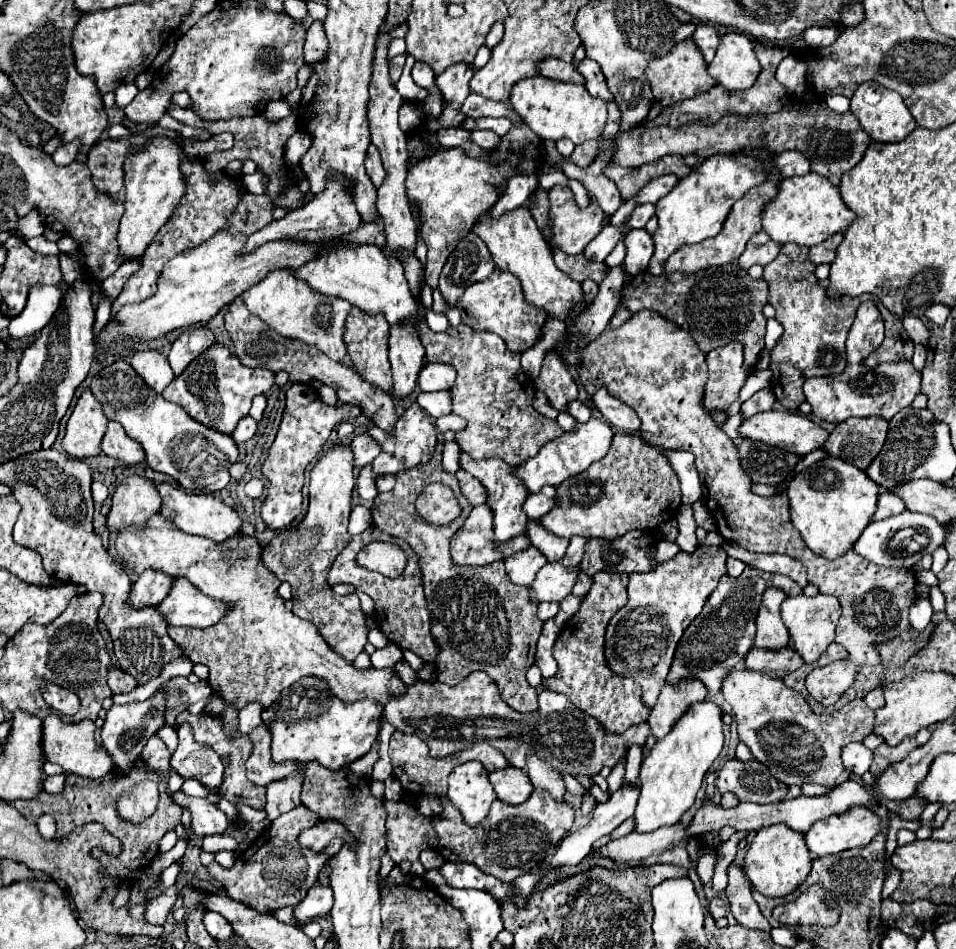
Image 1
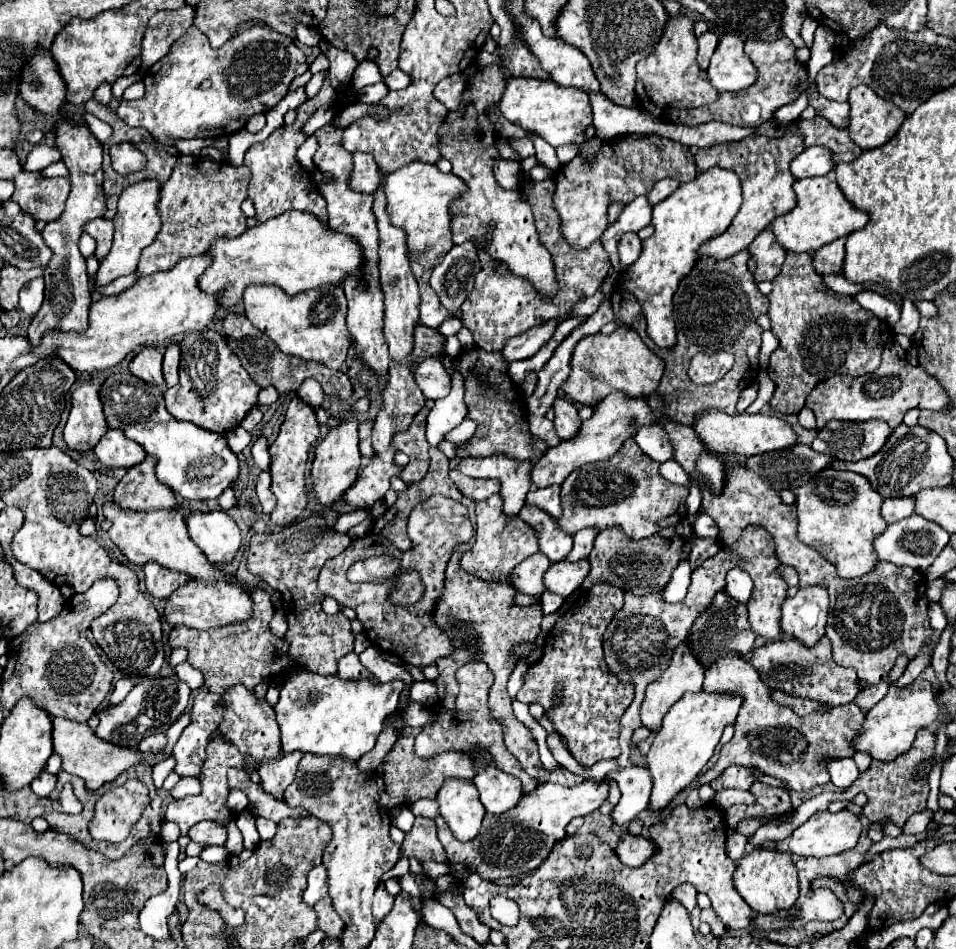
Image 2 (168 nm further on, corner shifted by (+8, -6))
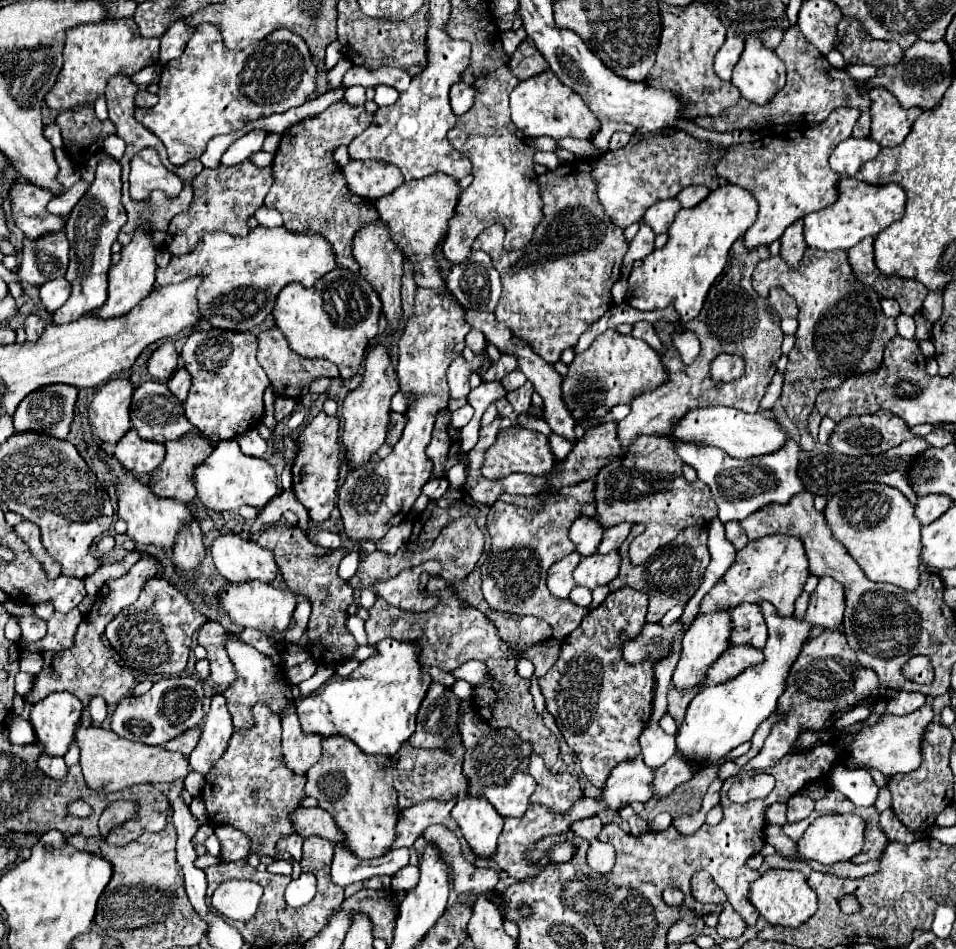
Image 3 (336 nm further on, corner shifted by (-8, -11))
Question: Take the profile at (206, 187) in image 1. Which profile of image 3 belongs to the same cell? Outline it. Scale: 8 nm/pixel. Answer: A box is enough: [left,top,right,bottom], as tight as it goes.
[164,160,272,254]

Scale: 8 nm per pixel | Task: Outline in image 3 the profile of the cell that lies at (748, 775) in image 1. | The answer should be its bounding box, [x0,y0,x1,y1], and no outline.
[788,794,814,822]

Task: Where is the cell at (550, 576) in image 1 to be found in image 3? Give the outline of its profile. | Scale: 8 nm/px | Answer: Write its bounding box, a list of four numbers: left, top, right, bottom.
[574,550,620,590]

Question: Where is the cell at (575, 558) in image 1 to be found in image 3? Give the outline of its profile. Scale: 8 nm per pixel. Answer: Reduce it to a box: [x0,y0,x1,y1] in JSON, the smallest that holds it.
[598,522,632,554]

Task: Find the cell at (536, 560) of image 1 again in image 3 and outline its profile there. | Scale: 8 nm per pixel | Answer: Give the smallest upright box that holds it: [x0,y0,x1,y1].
[548,552,582,598]

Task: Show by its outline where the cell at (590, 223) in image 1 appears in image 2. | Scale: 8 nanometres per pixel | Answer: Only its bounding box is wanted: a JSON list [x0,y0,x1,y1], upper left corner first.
[554,133,696,249]

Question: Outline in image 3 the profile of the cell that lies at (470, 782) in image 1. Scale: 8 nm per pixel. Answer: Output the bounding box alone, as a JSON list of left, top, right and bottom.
[452,796,504,858]

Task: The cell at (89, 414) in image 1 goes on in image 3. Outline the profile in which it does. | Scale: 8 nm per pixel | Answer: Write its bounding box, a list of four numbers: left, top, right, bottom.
[88,378,134,444]

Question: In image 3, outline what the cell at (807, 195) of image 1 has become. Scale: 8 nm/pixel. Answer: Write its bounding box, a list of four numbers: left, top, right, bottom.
[804,176,906,250]

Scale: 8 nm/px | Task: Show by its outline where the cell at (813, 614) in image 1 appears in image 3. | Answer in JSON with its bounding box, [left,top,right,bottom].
[804,576,844,630]

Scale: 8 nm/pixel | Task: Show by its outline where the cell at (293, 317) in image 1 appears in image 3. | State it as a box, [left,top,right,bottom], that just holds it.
[274,266,382,378]

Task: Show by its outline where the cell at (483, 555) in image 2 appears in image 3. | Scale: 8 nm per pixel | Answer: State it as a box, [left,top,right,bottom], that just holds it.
[480,494,590,642]

